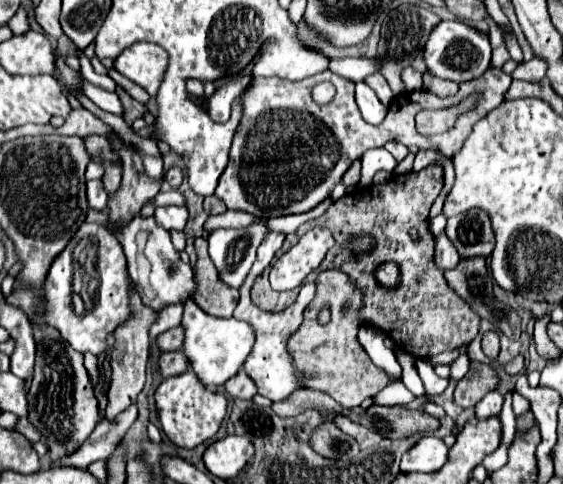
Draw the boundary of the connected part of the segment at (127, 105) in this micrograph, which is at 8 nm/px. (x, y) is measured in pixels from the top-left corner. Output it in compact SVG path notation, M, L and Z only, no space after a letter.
M116 87L116 95L120 97L120 103L122 103L122 107L124 107L122 119L124 119L128 125L132 125L132 121L134 121L136 117L142 117L142 111L146 109L142 103L134 101L122 87Z

